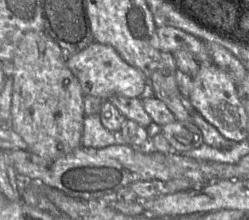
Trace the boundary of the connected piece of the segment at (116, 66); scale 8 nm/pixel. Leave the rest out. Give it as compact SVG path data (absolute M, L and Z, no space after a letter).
M93 42L80 52L67 55L67 67L79 80L83 95L91 95L107 100L114 94L126 97L140 97L146 85L147 76L139 69L126 63L110 45Z

